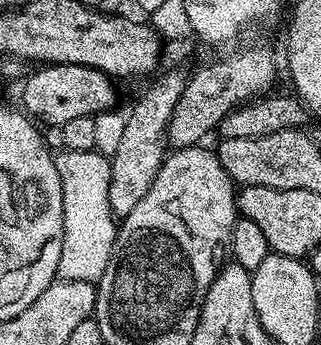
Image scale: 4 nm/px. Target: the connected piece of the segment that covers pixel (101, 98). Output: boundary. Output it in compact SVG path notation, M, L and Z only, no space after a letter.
M49 64L40 66L23 81L23 109L29 117L37 121L45 120L45 125L59 126L74 118L101 114L116 100L116 88L106 73L96 68L77 64Z

